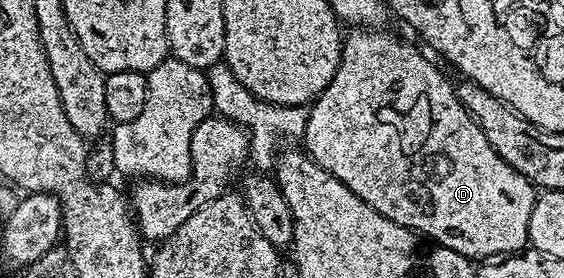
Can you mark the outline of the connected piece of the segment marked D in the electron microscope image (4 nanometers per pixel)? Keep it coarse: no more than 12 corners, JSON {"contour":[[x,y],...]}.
{"contour":[[385,29],[344,36],[303,147],[470,261],[539,191]]}

